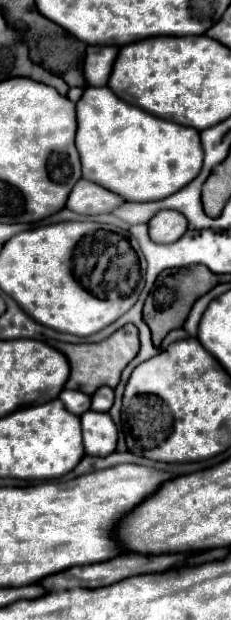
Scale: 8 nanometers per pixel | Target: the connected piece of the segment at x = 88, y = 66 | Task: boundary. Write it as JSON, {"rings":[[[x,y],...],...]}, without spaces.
{"rings":[[[92,45],[86,49],[84,77],[90,87],[104,87],[108,83],[116,55],[118,47],[110,45]]]}

